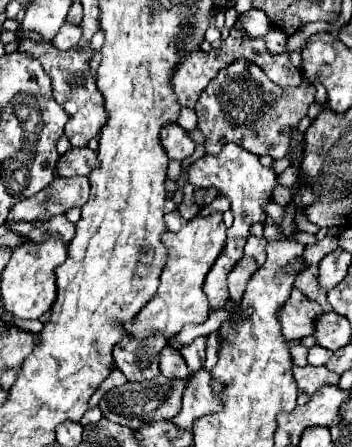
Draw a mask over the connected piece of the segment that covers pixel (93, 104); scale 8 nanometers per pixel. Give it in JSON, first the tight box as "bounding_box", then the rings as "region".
{"bounding_box":[20,40,106,146],"region":[[[20,40],[20,52],[30,54],[36,58],[44,72],[52,80],[52,92],[58,104],[64,106],[64,110],[70,114],[70,120],[66,124],[64,134],[68,136],[72,146],[86,146],[100,130],[100,126],[106,122],[106,110],[104,110],[104,100],[102,94],[96,88],[96,78],[90,70],[90,54],[92,54],[92,44],[88,44],[84,50],[56,50],[52,42],[34,42],[34,40]]]}

